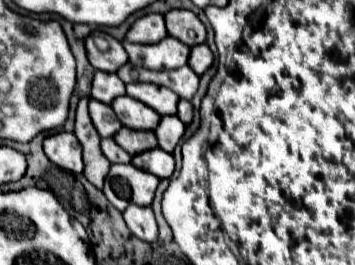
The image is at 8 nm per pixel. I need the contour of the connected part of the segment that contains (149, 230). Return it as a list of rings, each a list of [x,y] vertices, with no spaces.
[[[127,206],[127,210],[123,212],[123,218],[129,226],[129,230],[145,240],[145,242],[155,242],[159,232],[157,232],[157,222],[153,216],[151,206]]]

